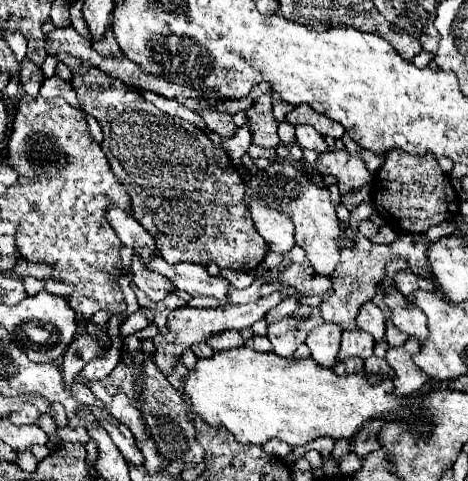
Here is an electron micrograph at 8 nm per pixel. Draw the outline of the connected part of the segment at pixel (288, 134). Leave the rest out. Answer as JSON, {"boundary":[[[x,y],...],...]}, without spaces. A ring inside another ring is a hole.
{"boundary":[[[286,119],[278,125],[278,135],[280,135],[280,139],[282,139],[282,143],[284,143],[284,145],[286,145],[286,143],[296,141],[296,137],[294,137],[294,127],[292,127],[292,125],[288,125],[288,121],[286,121]]]}

